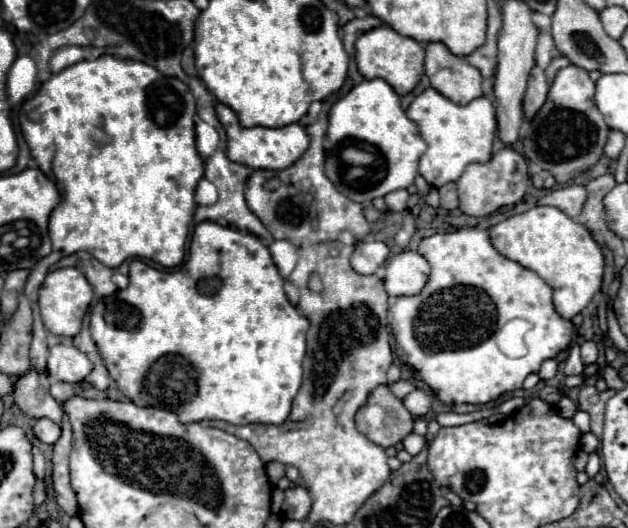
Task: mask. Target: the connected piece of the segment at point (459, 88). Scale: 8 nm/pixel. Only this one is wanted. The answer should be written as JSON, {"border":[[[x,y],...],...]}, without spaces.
{"border":[[[431,42],[425,46],[425,72],[431,80],[431,86],[441,92],[445,98],[453,100],[455,104],[469,104],[469,100],[475,100],[477,96],[483,96],[483,76],[477,68],[473,68],[471,64],[465,62],[465,58],[455,56],[449,52],[449,48],[445,44],[439,42]]]}

